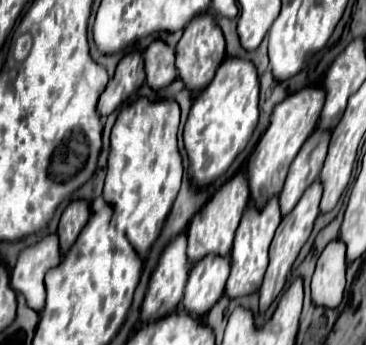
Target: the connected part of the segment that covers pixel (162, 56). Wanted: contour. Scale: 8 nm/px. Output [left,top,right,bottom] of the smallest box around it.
[143,39,175,89]

